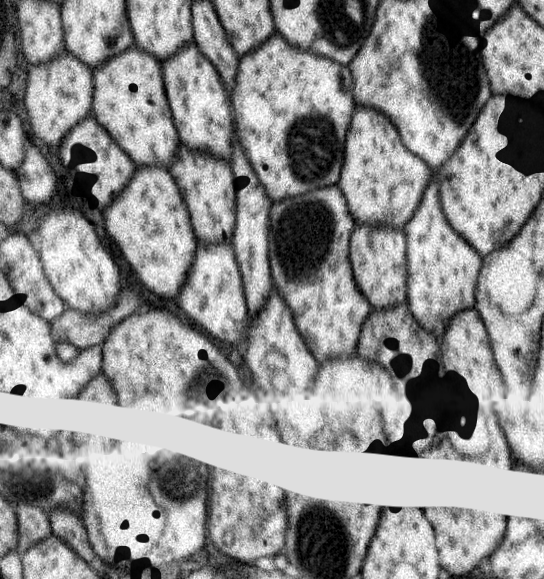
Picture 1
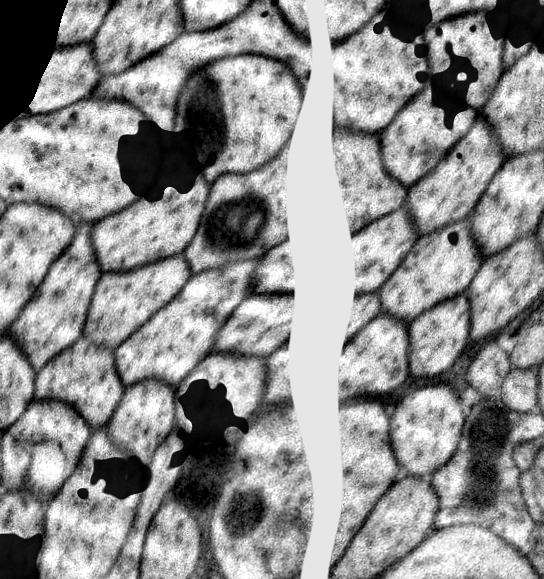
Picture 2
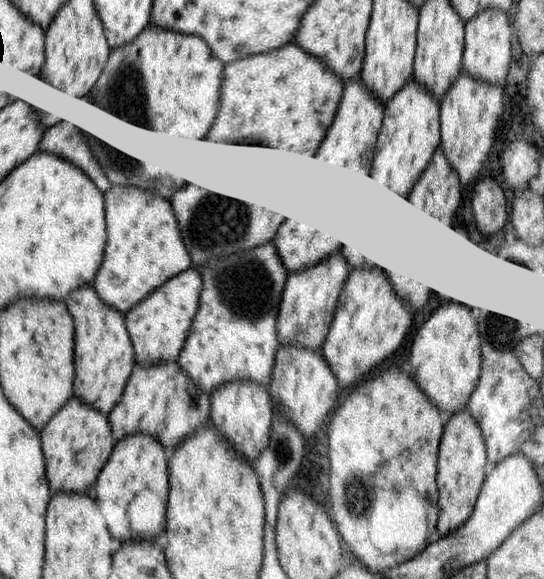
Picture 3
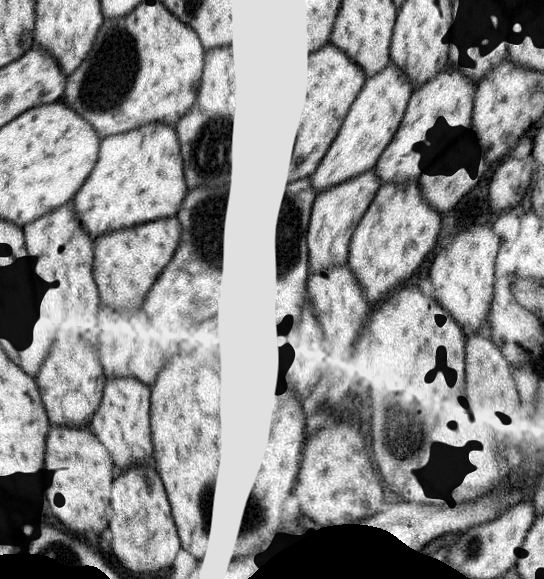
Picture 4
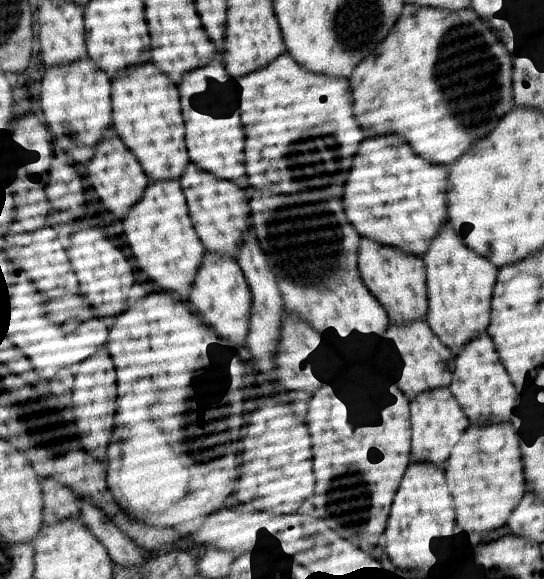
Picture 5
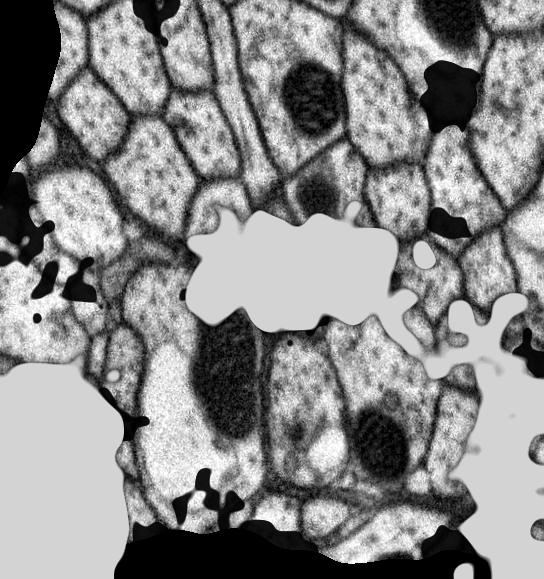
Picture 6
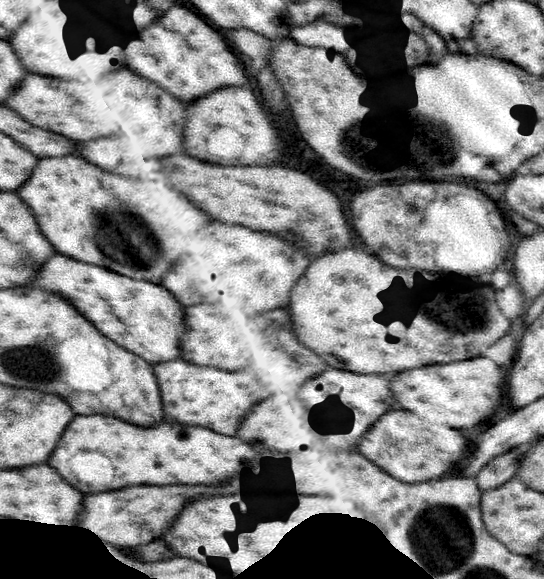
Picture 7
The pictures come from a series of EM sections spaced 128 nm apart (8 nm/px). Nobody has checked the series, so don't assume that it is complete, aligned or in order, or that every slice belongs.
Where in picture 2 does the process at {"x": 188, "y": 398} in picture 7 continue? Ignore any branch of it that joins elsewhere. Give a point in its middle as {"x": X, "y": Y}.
{"x": 57, "y": 316}

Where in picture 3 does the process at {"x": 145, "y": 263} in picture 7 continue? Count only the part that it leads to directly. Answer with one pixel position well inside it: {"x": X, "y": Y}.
{"x": 280, "y": 105}

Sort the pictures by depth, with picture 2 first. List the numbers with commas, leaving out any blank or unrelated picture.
2, 3, 4, 5, 1, 6, 7

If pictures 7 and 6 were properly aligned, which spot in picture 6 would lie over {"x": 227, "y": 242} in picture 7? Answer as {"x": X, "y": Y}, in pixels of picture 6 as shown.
{"x": 313, "y": 207}

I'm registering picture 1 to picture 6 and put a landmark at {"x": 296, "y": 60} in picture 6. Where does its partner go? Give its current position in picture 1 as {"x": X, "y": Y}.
{"x": 300, "y": 100}

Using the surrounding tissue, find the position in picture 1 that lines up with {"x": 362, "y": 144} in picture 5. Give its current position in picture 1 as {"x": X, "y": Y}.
{"x": 355, "y": 139}

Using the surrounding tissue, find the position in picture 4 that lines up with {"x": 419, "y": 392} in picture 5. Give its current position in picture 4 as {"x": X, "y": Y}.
{"x": 134, "y": 364}

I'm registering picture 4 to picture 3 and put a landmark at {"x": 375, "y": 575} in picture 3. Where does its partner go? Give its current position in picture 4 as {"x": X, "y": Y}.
{"x": 433, "y": 520}

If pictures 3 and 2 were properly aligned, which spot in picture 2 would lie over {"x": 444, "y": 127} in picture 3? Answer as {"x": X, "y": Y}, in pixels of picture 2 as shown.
{"x": 500, "y": 253}

